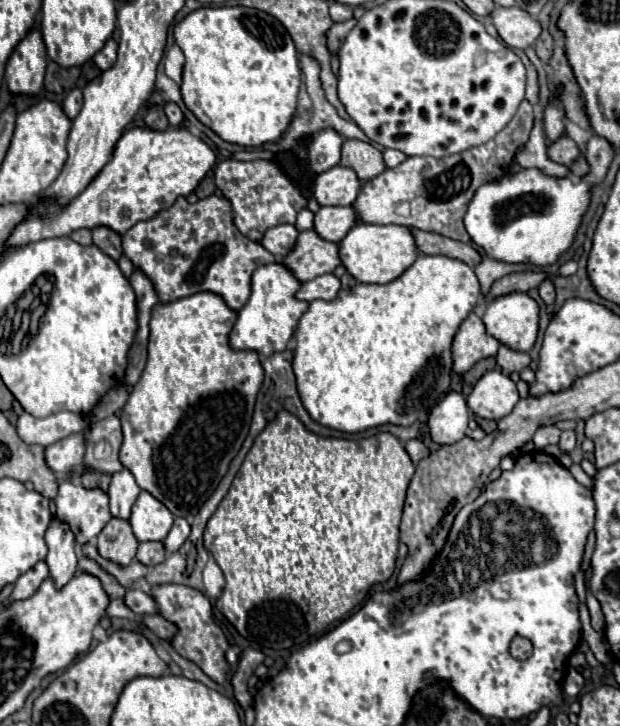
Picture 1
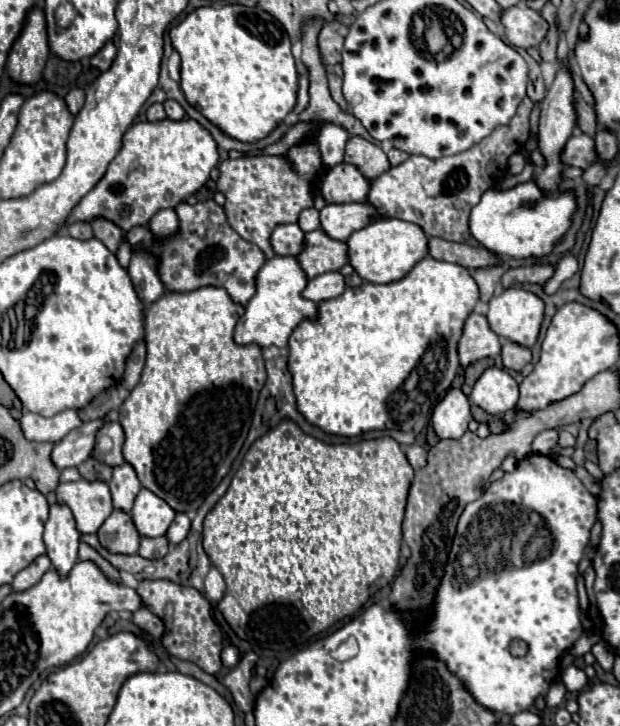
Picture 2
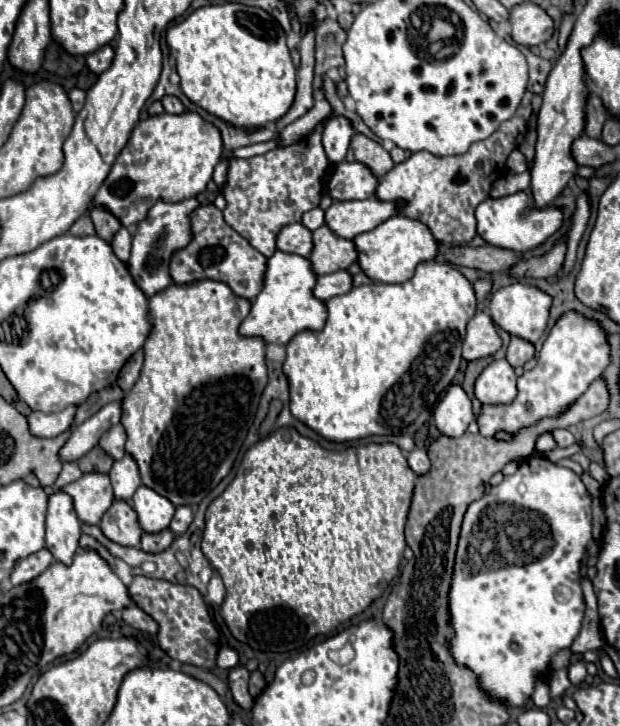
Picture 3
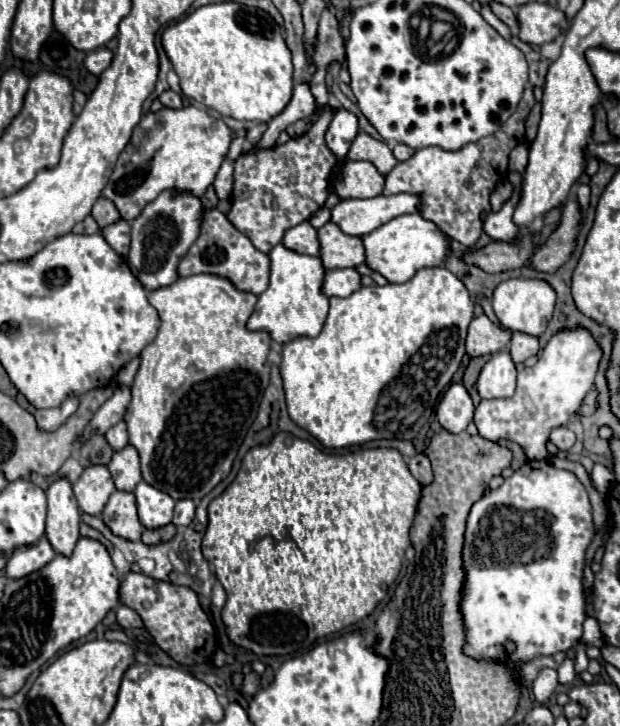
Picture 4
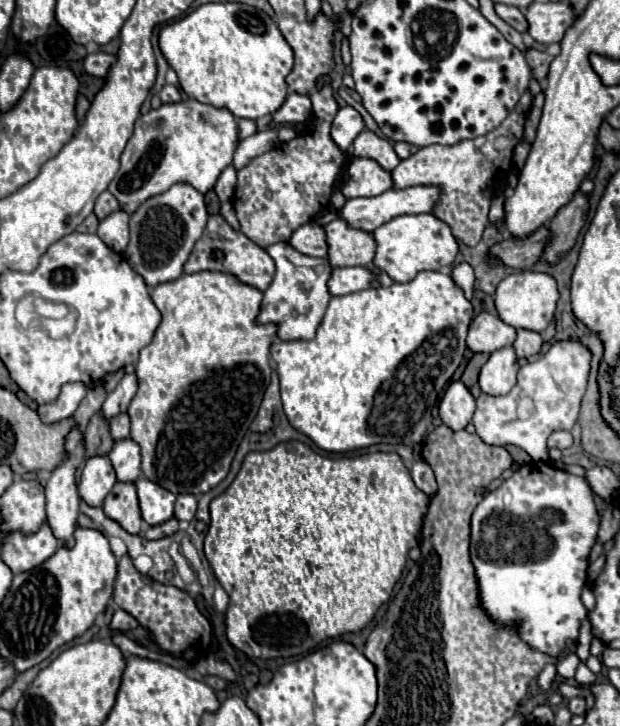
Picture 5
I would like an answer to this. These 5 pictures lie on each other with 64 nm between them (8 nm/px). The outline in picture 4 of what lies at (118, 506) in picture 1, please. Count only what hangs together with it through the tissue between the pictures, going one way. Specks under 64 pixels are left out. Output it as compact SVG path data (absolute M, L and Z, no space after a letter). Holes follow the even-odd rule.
M126 446L120 452L114 452L112 462L108 464L108 470L112 474L116 490L122 490L122 492L134 492L136 484L142 480L138 452L132 446Z

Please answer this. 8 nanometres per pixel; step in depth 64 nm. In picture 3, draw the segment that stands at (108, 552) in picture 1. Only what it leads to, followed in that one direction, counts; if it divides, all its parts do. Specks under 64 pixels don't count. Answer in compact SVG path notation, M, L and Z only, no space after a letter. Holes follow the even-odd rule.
M114 500L110 510L104 514L100 528L108 540L112 540L120 546L130 546L130 548L140 546L142 530L138 526L136 512L132 510L132 506L128 502Z

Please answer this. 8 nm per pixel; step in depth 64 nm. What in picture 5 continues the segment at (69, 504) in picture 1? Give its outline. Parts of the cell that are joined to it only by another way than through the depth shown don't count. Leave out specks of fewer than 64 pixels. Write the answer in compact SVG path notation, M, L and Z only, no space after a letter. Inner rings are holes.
M94 456L86 462L82 470L82 478L78 482L80 500L92 508L100 508L104 504L104 496L116 484L116 476L112 464L106 456Z

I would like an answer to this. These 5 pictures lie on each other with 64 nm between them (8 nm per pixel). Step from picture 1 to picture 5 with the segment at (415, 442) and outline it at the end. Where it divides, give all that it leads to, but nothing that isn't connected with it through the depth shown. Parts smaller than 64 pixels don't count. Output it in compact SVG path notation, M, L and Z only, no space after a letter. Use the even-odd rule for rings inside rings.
M424 458L414 460L414 464L412 464L412 468L410 468L410 474L412 474L416 486L418 486L426 496L436 494L436 478L434 478L434 472L432 472L432 468L428 466L428 462L426 462Z

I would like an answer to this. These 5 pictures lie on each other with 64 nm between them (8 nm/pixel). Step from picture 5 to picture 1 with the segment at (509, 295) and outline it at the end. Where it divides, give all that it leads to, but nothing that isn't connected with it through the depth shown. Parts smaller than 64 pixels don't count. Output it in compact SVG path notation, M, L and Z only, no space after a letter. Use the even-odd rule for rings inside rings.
M514 292L492 300L482 320L486 332L500 344L516 352L530 352L538 336L538 312L536 300Z

